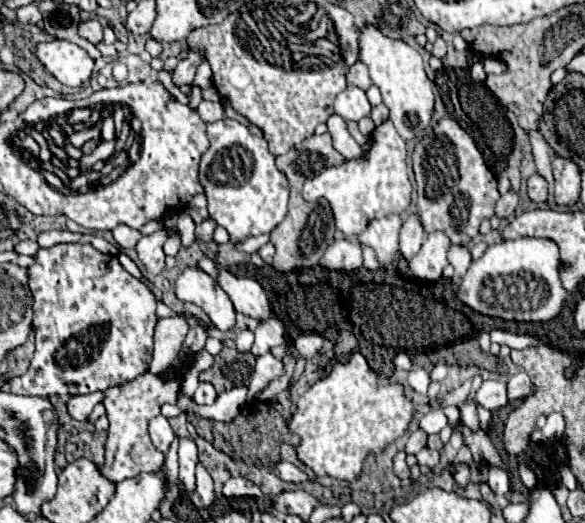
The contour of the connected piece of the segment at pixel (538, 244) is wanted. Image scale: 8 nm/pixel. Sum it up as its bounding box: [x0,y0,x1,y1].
[458,238,566,322]

